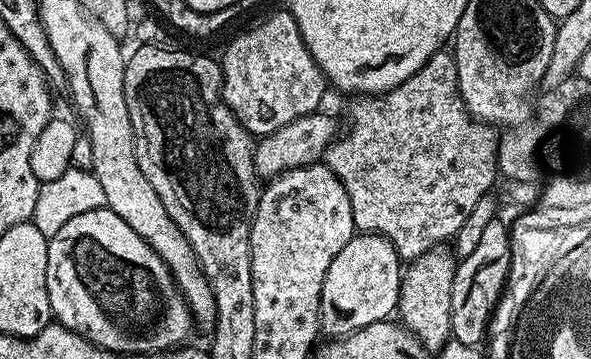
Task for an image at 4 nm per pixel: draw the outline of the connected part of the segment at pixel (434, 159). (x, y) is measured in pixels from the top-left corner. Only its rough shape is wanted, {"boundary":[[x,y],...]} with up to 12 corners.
{"boundary":[[455,58],[348,107],[326,152],[356,231],[454,240],[500,136]]}

